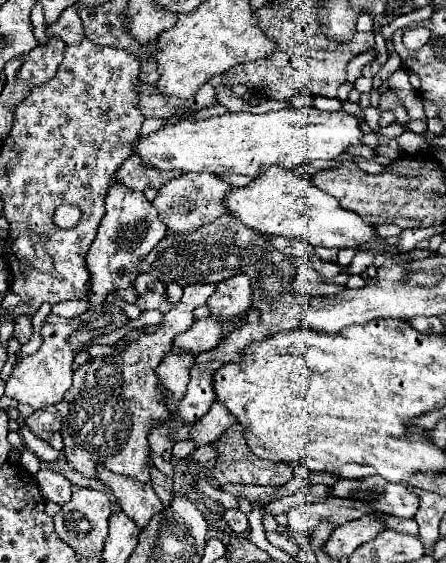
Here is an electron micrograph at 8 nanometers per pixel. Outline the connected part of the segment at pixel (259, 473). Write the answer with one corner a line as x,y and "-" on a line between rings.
238,424
230,426
222,434
216,450
218,450
218,460
216,460
216,466
212,470
212,476
220,486
224,486
224,484
258,484
258,486
272,484
272,486
282,486
293,478
293,471
288,463
266,460
250,454
250,448
246,446
246,442
242,438
242,426
238,426

